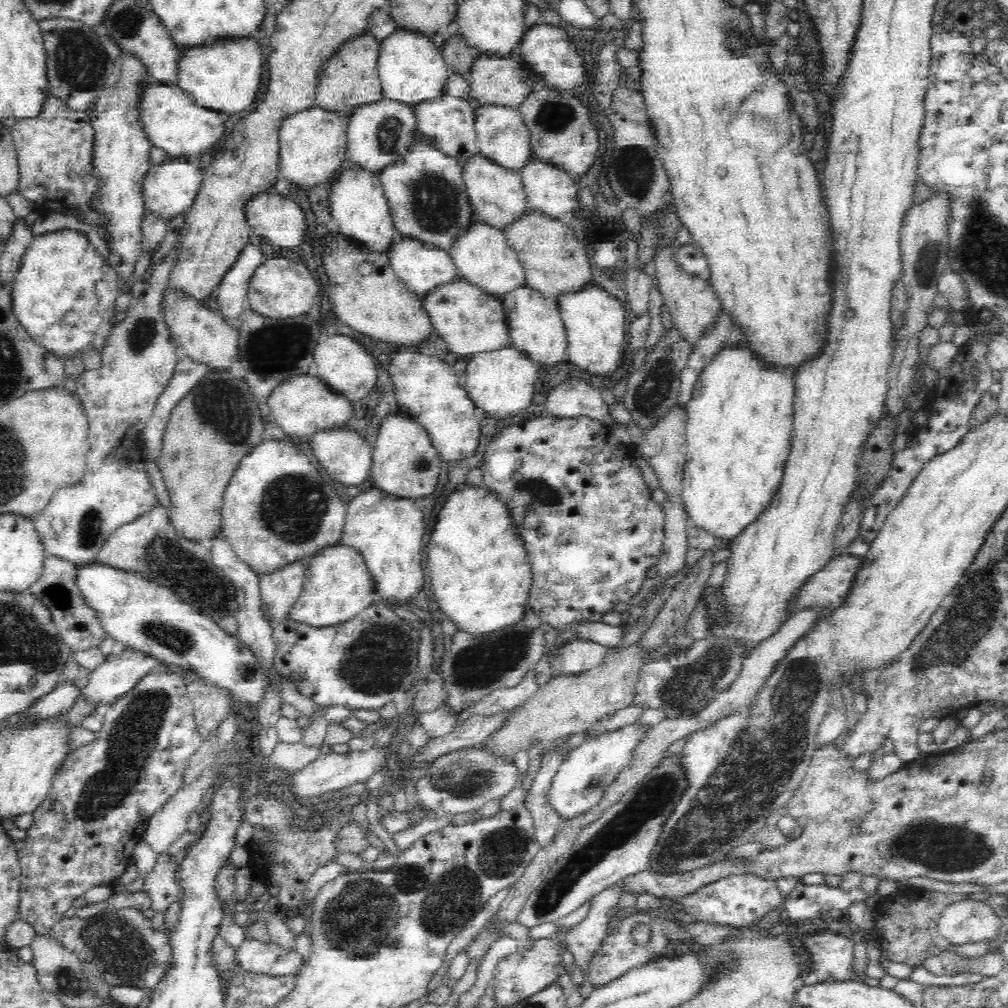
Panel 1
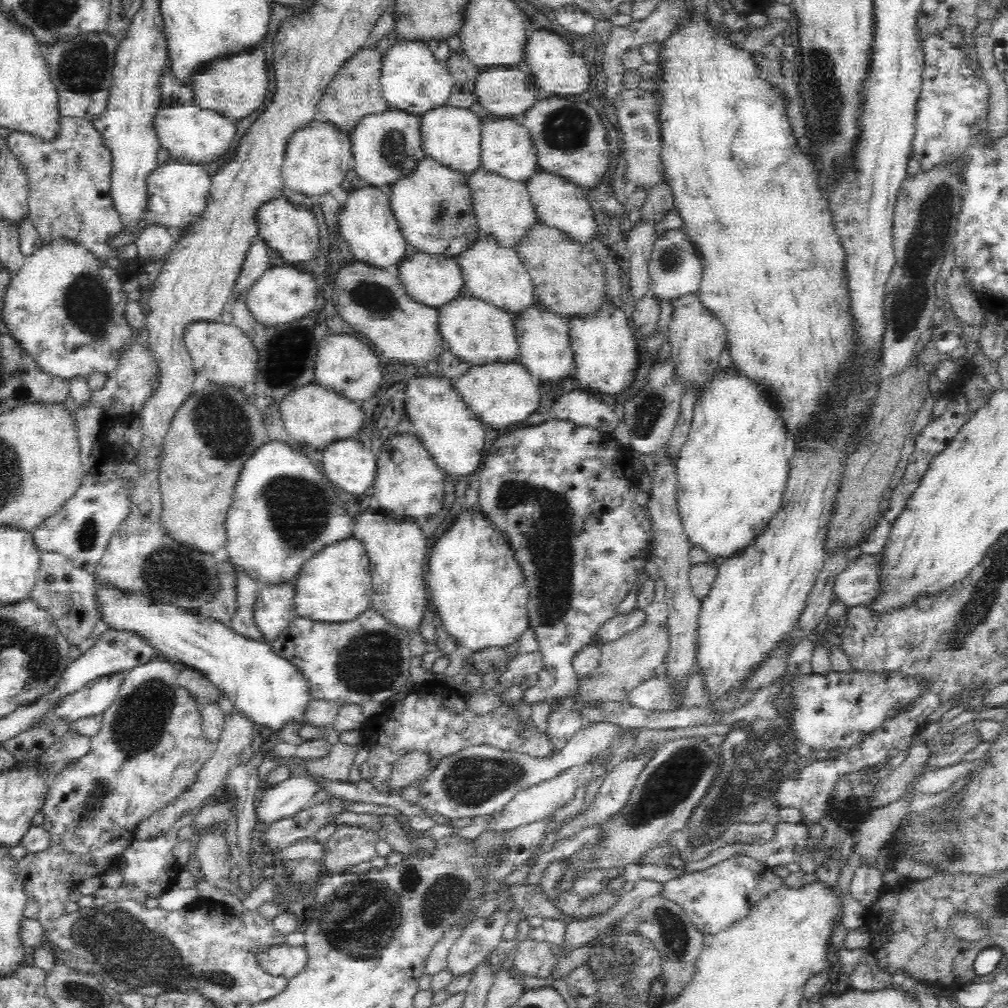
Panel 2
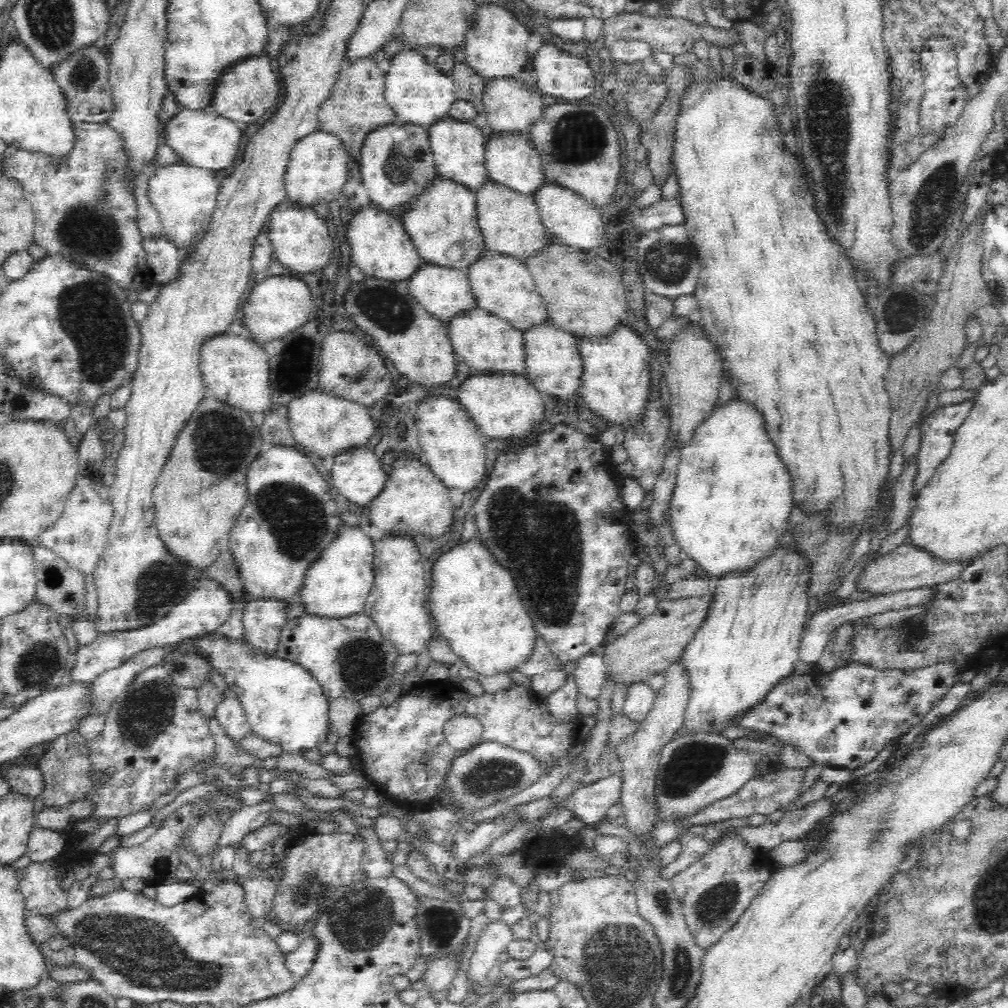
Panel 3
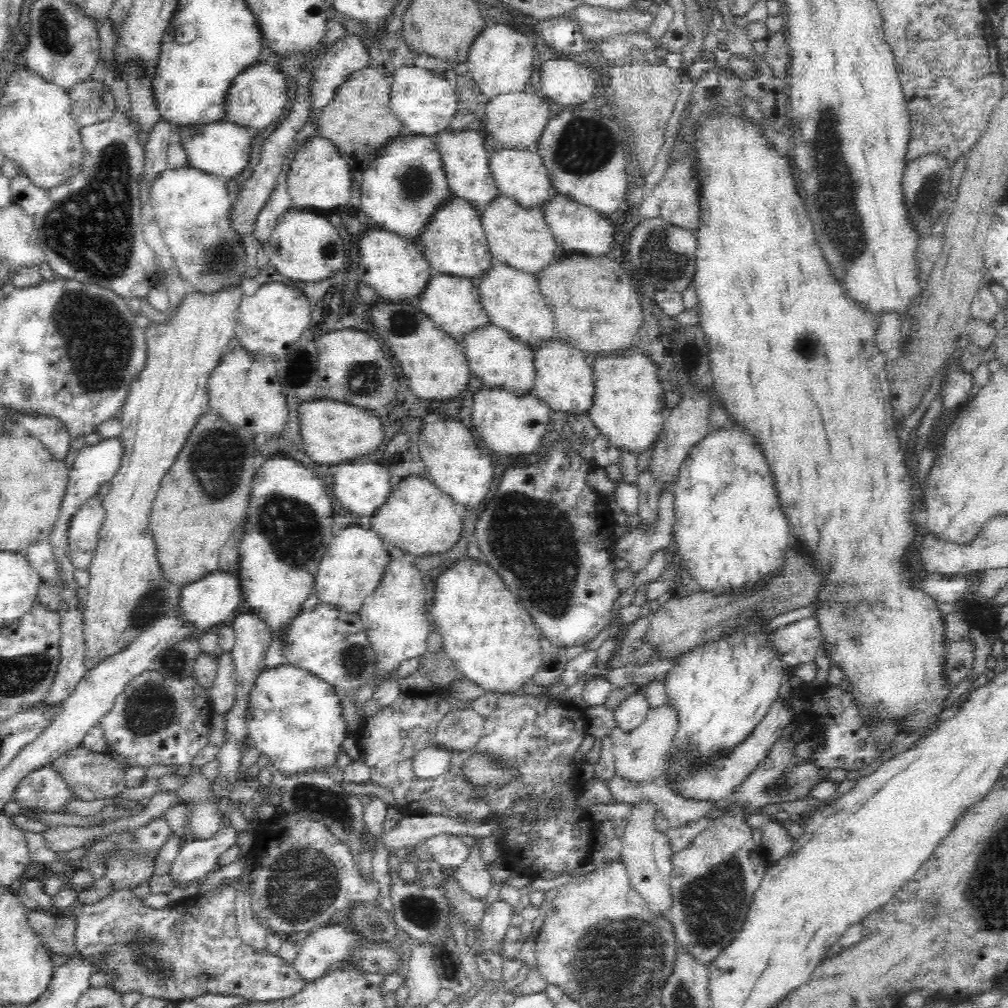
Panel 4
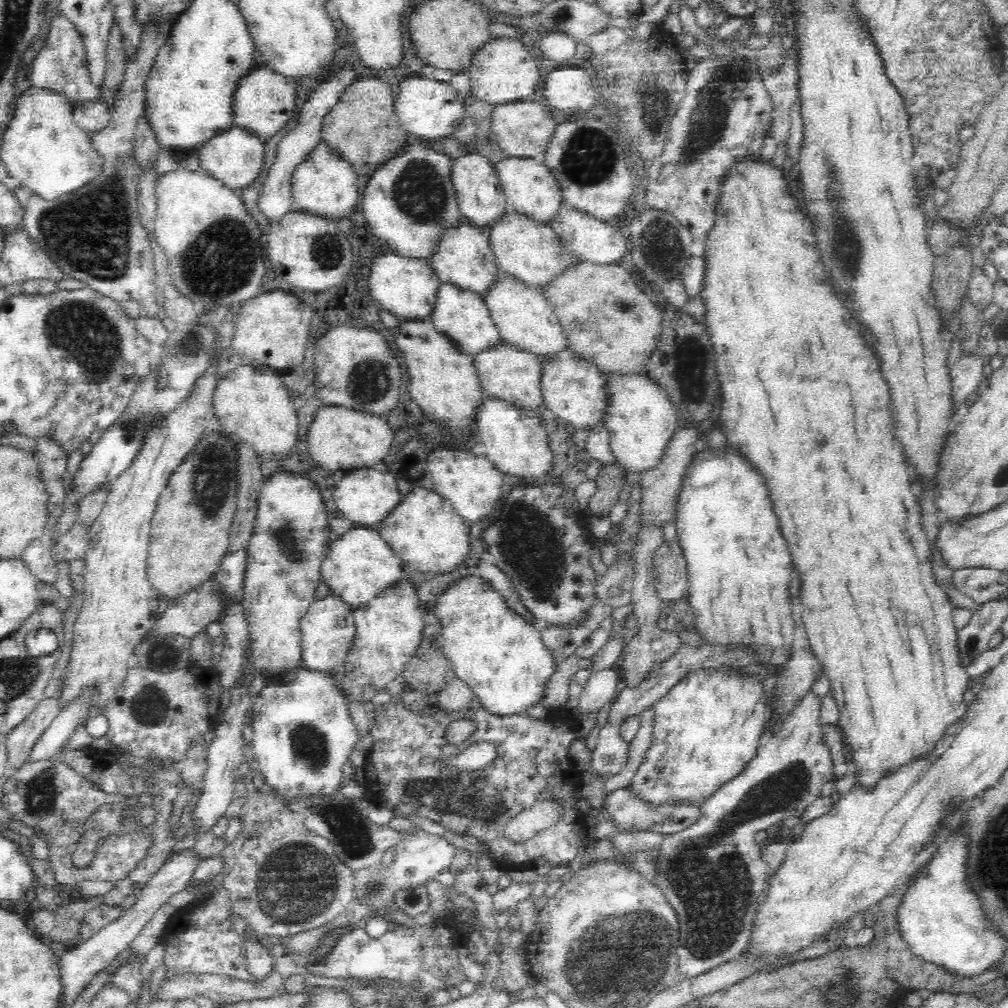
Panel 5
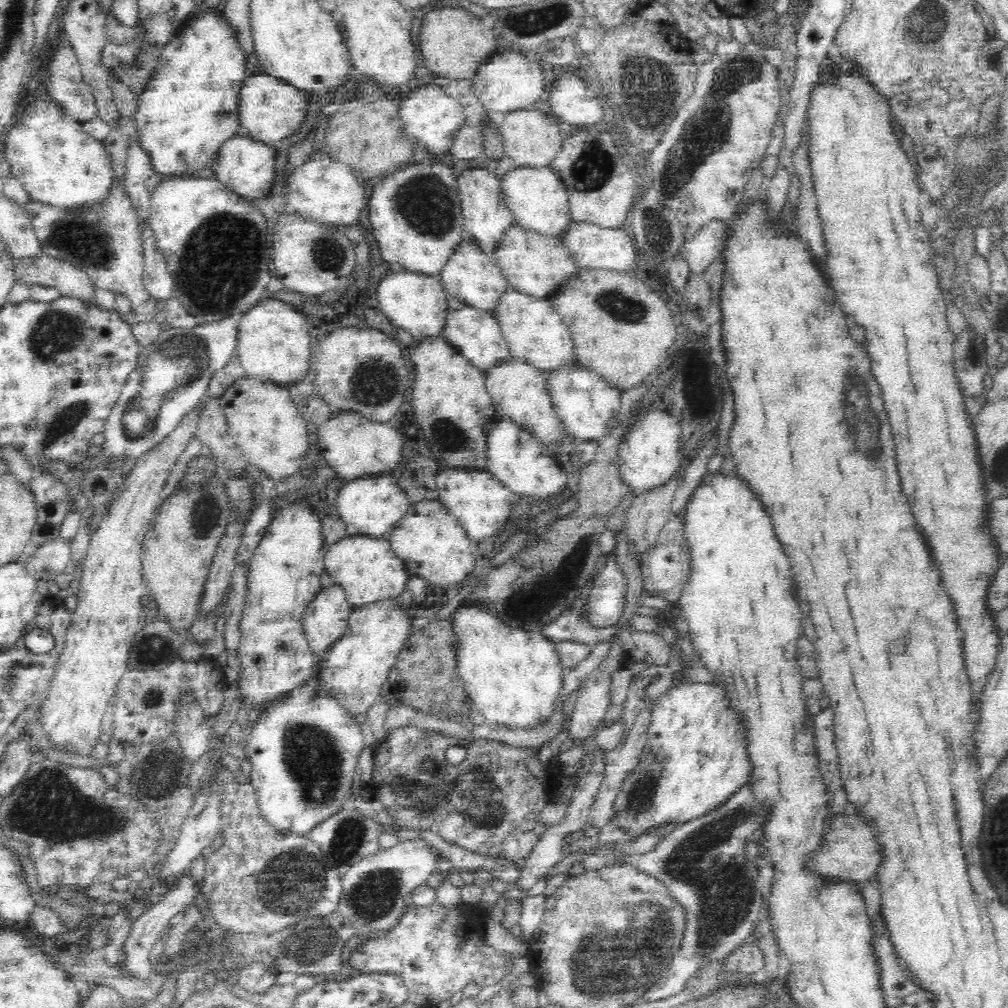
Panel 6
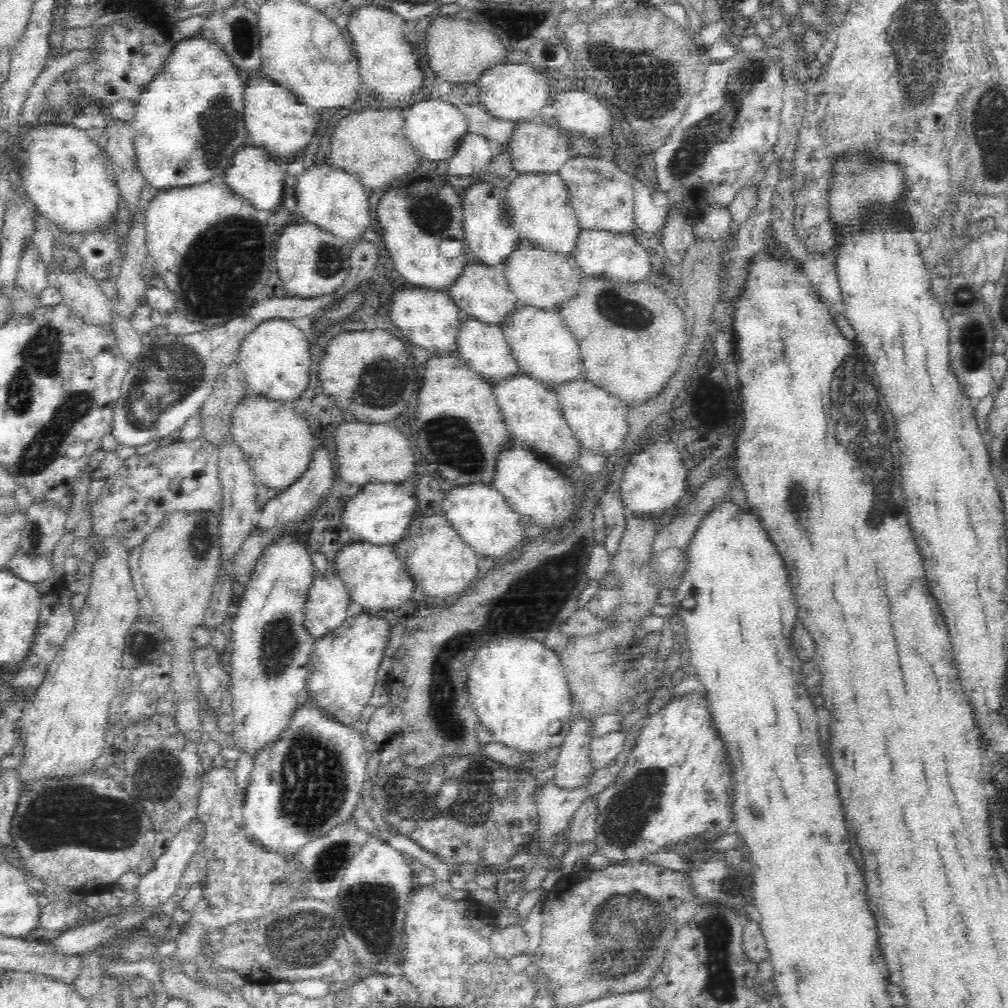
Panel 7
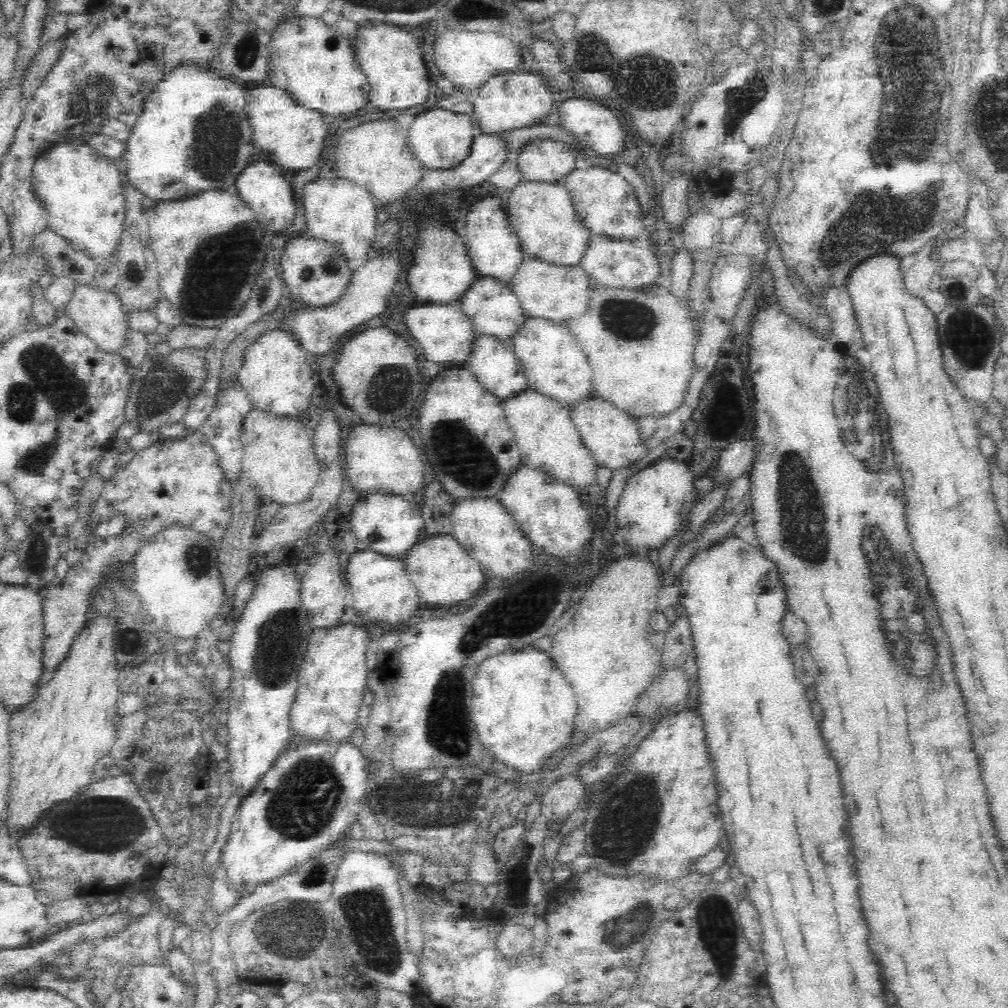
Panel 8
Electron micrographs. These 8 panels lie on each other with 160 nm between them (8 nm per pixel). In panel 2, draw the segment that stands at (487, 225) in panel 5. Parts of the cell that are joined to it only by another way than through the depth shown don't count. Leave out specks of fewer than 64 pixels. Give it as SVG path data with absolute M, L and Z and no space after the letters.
M446 105L431 110L421 117L420 130L425 154L438 164L466 177L480 168L482 123L480 117L469 109Z

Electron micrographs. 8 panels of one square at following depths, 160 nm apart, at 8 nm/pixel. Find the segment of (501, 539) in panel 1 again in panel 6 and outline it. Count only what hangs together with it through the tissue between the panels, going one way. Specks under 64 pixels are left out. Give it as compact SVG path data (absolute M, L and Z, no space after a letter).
M458 608L452 616L455 616L455 634L459 637L458 641L458 660L456 672L461 678L460 684L464 687L466 694L468 695L473 708L475 708L485 718L485 722L488 722L492 726L500 726L514 730L514 728L523 728L524 730L534 730L538 724L544 724L548 722L548 718L556 712L556 706L560 704L560 692L562 692L562 677L565 673L564 668L560 665L560 659L555 651L552 641L546 639L541 632L528 632L516 629L510 629L500 624L500 621L496 619L490 612L480 610L478 608Z

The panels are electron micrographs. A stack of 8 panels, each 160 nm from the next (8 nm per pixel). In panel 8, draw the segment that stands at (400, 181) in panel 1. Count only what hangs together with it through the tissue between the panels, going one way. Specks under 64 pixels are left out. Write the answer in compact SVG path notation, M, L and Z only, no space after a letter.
M479 277L460 300L461 310L473 324L477 336L490 336L502 342L511 342L528 317L510 284L502 284L493 278Z

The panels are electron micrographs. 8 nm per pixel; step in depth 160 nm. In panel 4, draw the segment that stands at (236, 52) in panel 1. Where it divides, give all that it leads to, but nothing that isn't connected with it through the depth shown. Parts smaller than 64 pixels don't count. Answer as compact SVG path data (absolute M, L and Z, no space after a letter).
M258 62L241 73L228 89L224 120L262 132L266 130L266 126L280 120L286 114L286 108L288 108L288 86L284 74L277 68Z

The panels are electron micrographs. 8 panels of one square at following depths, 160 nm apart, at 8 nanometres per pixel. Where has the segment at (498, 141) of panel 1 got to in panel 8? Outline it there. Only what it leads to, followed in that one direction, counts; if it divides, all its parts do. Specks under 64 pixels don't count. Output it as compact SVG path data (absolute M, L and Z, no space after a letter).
M563 180L559 182L520 181L503 191L505 217L517 234L526 258L535 258L554 266L580 265L588 248L591 232L574 208Z

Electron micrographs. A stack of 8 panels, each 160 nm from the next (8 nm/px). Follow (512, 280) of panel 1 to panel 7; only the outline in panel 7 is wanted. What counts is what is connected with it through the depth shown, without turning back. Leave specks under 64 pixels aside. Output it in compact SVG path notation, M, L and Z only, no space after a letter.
M518 306L516 312L506 318L500 327L518 361L520 372L527 373L542 383L546 390L554 391L554 388L584 377L580 345L558 312L546 312L532 306Z

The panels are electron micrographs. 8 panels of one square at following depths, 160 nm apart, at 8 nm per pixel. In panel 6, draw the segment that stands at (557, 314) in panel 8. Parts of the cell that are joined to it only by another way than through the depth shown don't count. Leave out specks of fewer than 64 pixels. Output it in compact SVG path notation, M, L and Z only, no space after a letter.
M515 222L508 228L505 236L500 240L500 246L494 253L497 266L500 267L502 275L507 280L509 290L526 294L528 297L533 297L538 300L550 300L554 294L558 292L572 278L578 276L580 270L576 264L573 254L565 247L564 242L560 237L556 236L542 236L541 234L534 234L520 228Z

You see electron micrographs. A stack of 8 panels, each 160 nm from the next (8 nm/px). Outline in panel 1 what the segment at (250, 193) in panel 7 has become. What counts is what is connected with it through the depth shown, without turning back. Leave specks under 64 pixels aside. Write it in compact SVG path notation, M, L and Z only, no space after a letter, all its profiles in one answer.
M150 81L140 102L140 121L154 147L161 148L169 159L198 158L198 154L213 152L215 144L226 136L225 117L221 113L196 106L179 86L164 86Z

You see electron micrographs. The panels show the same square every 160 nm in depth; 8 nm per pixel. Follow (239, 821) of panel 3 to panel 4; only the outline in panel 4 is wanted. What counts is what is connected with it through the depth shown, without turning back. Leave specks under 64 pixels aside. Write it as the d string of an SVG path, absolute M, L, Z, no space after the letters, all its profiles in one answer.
M224 821L216 836L203 841L183 842L168 868L168 876L174 878L174 888L188 888L190 882L214 871L218 856L236 844L238 833L230 821Z

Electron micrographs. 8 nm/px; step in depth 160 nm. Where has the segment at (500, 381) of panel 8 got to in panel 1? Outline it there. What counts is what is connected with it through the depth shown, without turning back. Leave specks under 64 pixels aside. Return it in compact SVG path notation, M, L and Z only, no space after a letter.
M397 237L396 241L390 244L388 257L398 280L401 280L410 292L422 299L426 298L432 290L436 290L438 286L446 286L460 277L449 251L426 246L423 242L412 238Z

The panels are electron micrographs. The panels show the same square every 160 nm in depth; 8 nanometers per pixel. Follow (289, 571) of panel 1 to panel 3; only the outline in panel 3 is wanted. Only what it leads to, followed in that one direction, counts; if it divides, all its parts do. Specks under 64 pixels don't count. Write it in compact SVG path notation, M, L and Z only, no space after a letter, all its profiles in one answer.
M249 599L242 611L243 642L264 656L272 656L287 621L288 603Z

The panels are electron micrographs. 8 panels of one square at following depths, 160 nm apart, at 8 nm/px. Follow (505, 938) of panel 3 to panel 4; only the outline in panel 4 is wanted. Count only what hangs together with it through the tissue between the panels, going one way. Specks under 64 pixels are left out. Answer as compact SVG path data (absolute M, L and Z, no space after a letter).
M501 899L485 908L480 924L480 936L472 948L472 954L478 954L482 949L492 950L498 941L504 939L512 916L513 906Z

